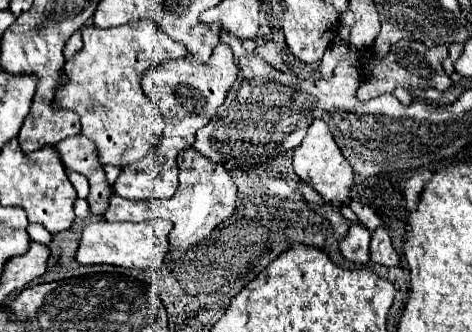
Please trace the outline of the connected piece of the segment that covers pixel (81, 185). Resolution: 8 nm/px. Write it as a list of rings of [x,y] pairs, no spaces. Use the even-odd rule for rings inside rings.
[[[68,170],[68,178],[74,184],[74,188],[78,192],[78,198],[86,198],[88,196],[88,182],[86,182],[86,178],[82,174],[72,172],[72,170]]]

